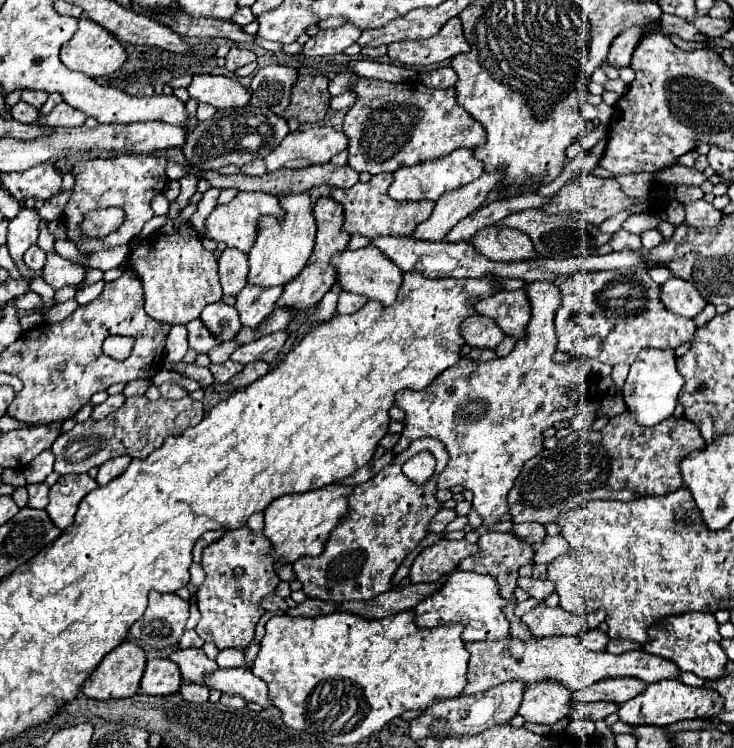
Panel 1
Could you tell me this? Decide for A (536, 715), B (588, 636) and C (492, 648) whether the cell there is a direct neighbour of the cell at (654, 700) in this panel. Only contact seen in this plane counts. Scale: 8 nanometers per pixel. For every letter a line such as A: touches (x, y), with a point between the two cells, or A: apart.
A: apart
B: apart
C: touches (662, 680)

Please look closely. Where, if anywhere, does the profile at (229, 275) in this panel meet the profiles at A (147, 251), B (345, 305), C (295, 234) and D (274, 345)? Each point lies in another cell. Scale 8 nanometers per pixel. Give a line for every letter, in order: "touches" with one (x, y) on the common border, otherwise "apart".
A: touches (218, 276)
B: apart
C: touches (248, 267)
D: apart

